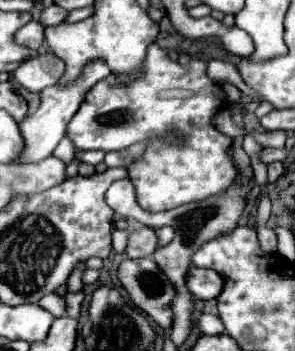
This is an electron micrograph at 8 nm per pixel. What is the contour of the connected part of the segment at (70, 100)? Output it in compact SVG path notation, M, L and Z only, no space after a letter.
M92 61L90 65L86 65L86 73L82 73L80 81L76 81L74 85L70 85L66 89L58 89L58 85L46 87L40 93L40 97L42 97L40 109L20 123L20 133L24 137L24 151L20 153L18 163L38 163L38 161L46 159L56 149L56 145L64 139L66 125L74 117L74 113L78 111L78 107L80 107L84 95L88 93L88 89L92 85L96 85L100 79L106 79L108 75L110 75L110 69L104 61Z

